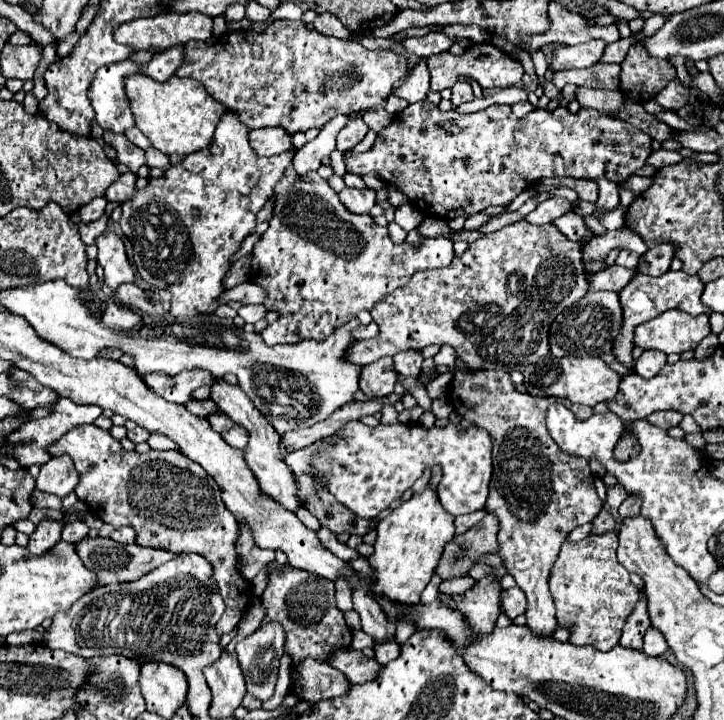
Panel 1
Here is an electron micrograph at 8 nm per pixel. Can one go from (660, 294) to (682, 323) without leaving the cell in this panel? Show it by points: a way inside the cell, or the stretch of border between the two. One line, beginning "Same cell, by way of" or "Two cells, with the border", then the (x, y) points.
Two cells, with the border (634, 347), (634, 330), (637, 328), (637, 325), (646, 323), (665, 311), (681, 310), (691, 315), (710, 314)

